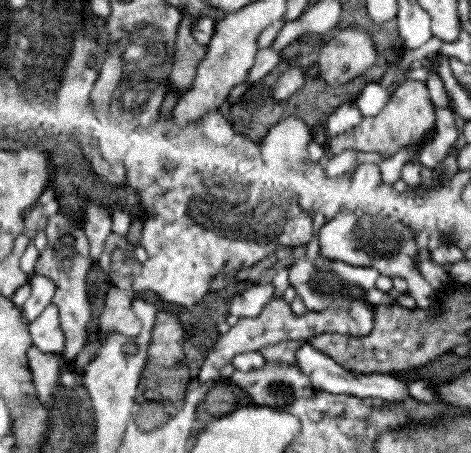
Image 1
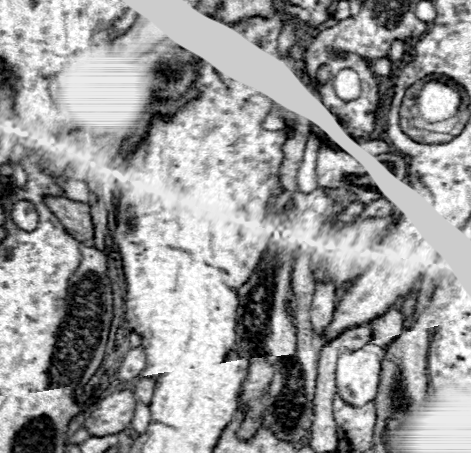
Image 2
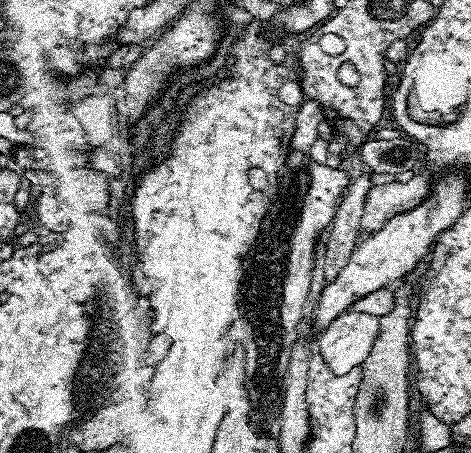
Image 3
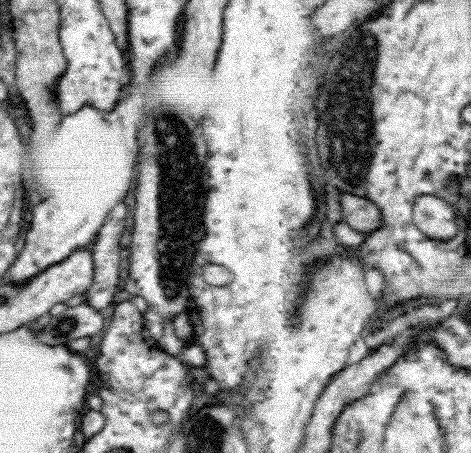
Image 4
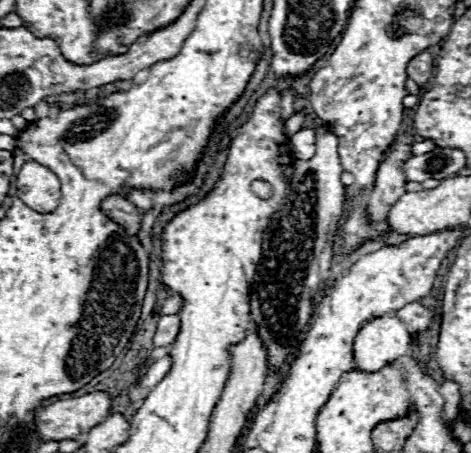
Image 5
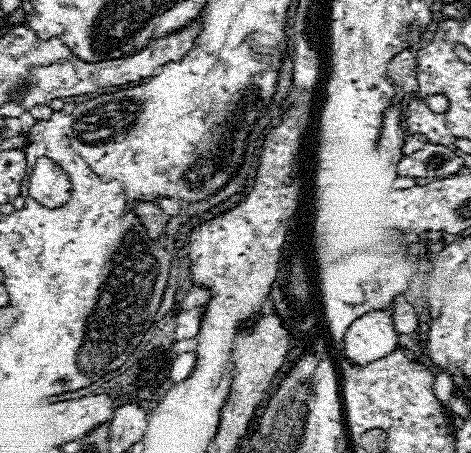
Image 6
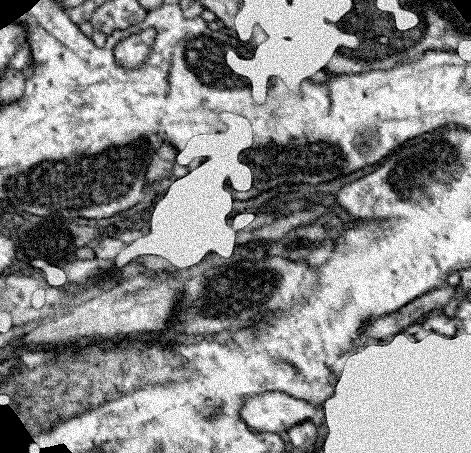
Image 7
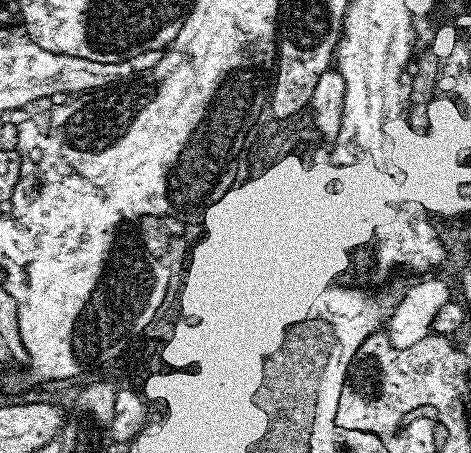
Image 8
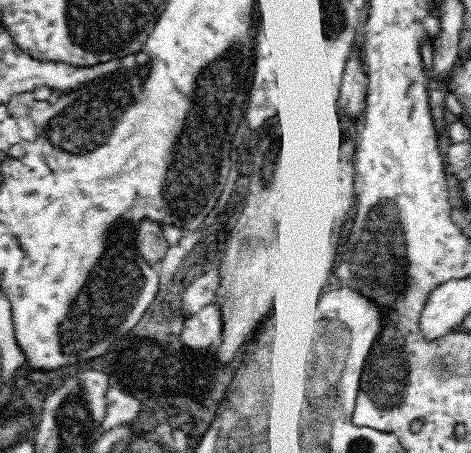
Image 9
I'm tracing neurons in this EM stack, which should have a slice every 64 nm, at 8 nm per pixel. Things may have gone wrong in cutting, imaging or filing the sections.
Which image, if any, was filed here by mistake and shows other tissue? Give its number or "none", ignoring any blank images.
1

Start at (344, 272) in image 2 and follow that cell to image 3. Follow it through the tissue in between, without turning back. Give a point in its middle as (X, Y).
(385, 201)

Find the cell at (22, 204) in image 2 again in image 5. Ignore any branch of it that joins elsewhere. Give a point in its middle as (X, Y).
(38, 187)

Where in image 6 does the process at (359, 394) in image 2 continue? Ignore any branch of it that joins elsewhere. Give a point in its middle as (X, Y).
(375, 336)

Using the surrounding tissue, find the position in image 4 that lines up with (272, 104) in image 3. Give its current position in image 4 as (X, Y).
(210, 346)

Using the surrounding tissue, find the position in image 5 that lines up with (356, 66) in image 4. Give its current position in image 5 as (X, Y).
(87, 353)

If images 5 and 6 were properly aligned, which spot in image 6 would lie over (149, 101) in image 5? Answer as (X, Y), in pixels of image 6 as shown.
(162, 100)

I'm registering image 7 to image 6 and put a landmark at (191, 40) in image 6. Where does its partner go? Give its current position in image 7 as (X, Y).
(331, 81)

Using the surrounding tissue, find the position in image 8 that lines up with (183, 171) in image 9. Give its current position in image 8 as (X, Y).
(190, 171)

